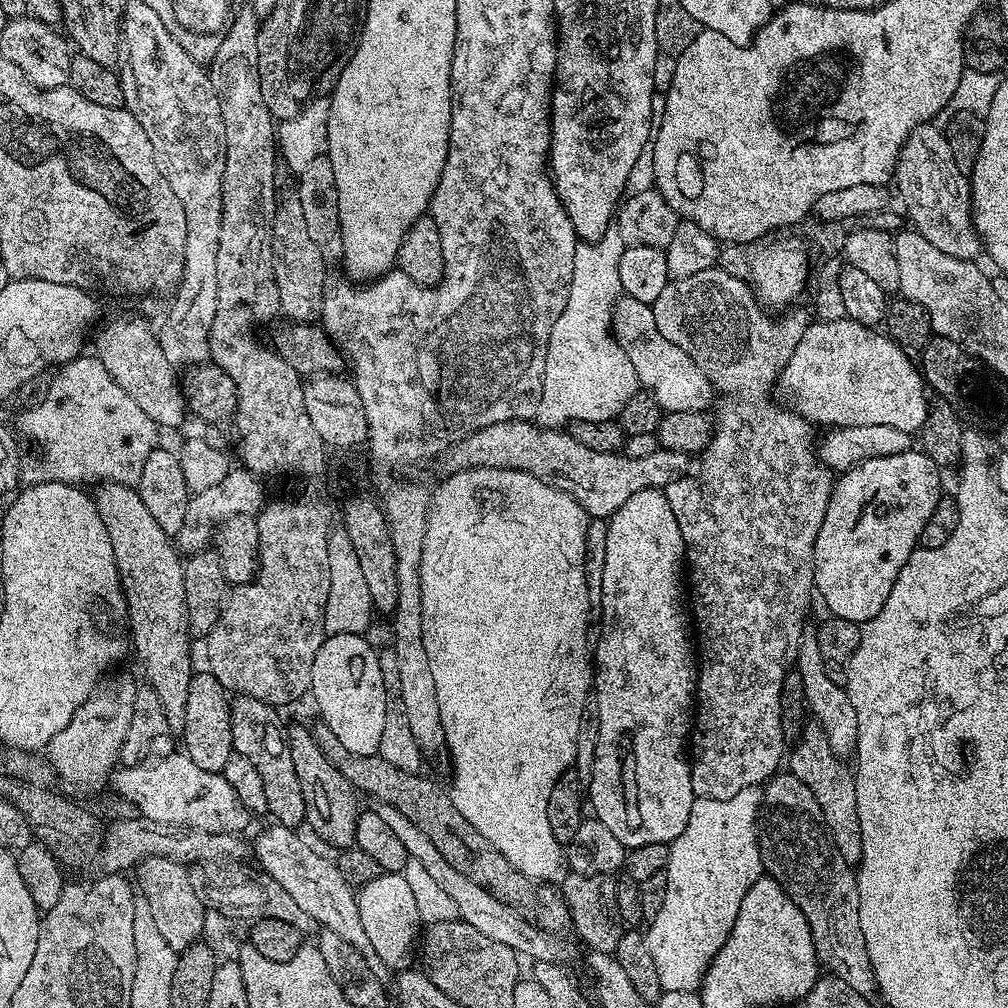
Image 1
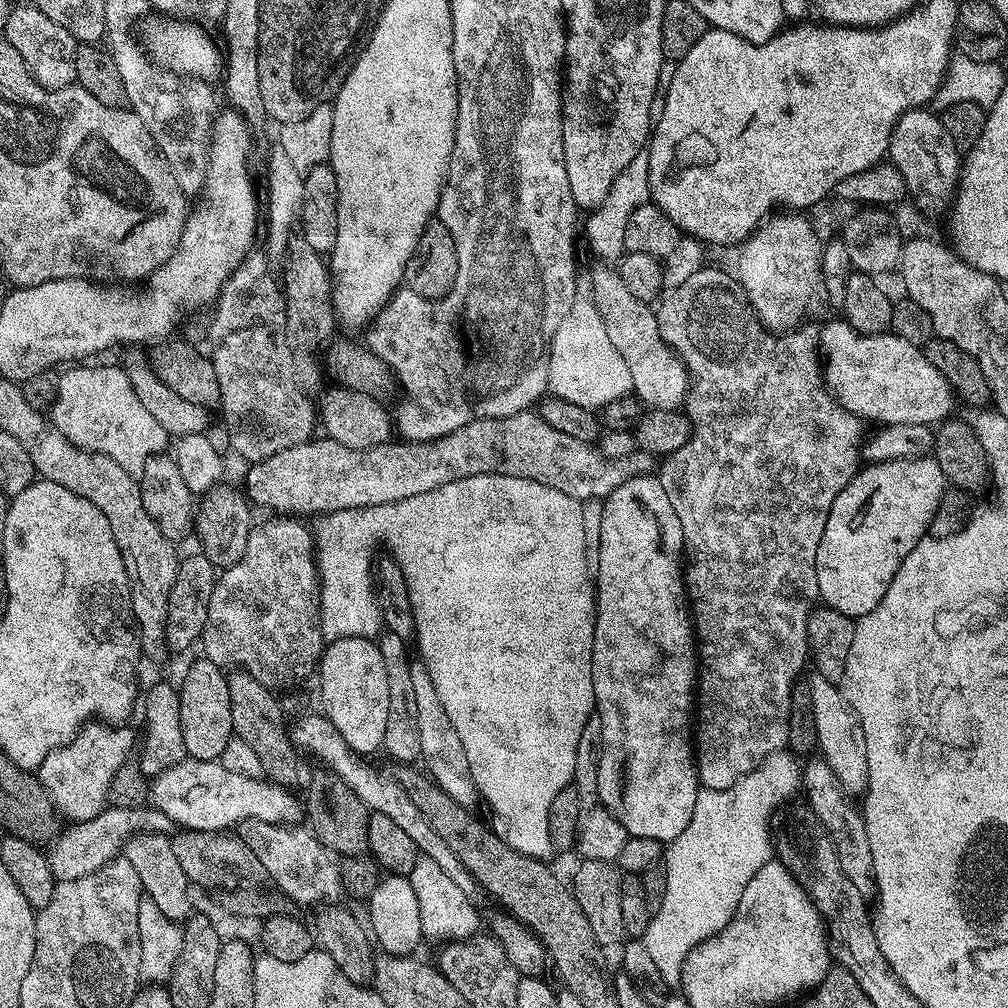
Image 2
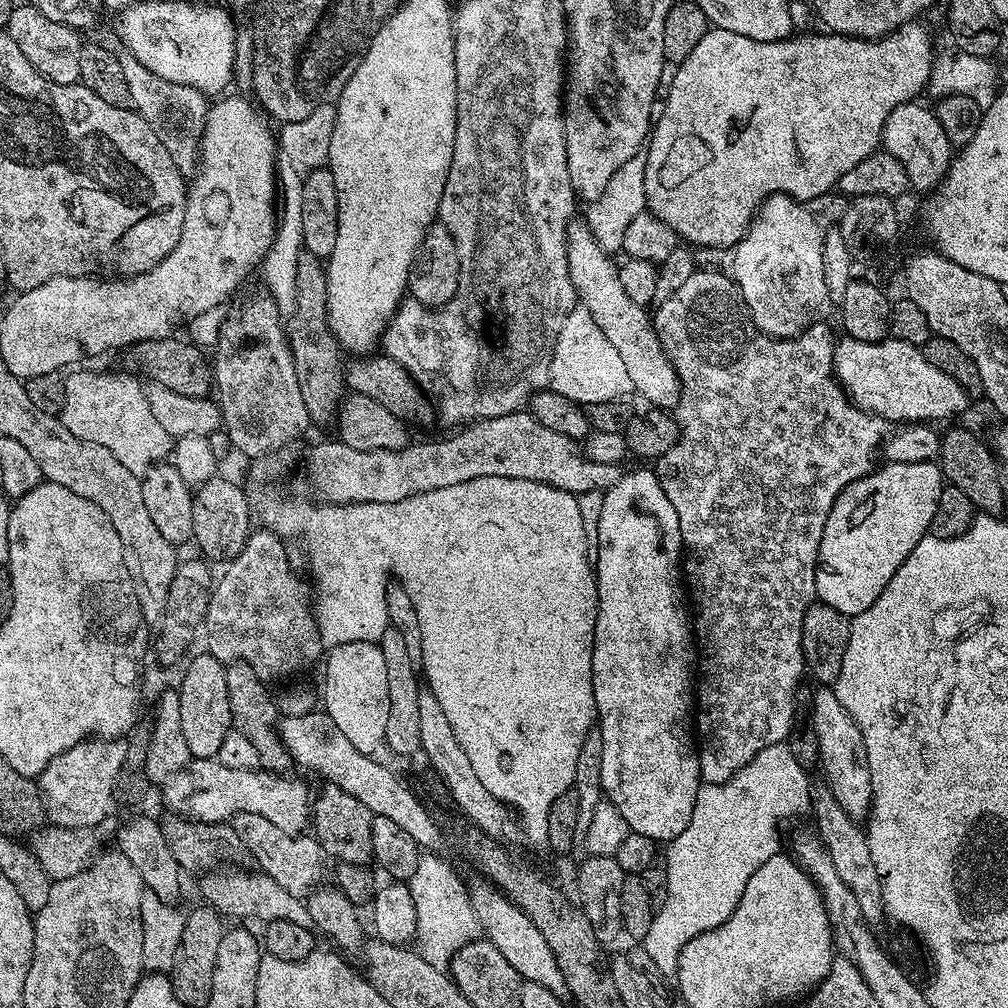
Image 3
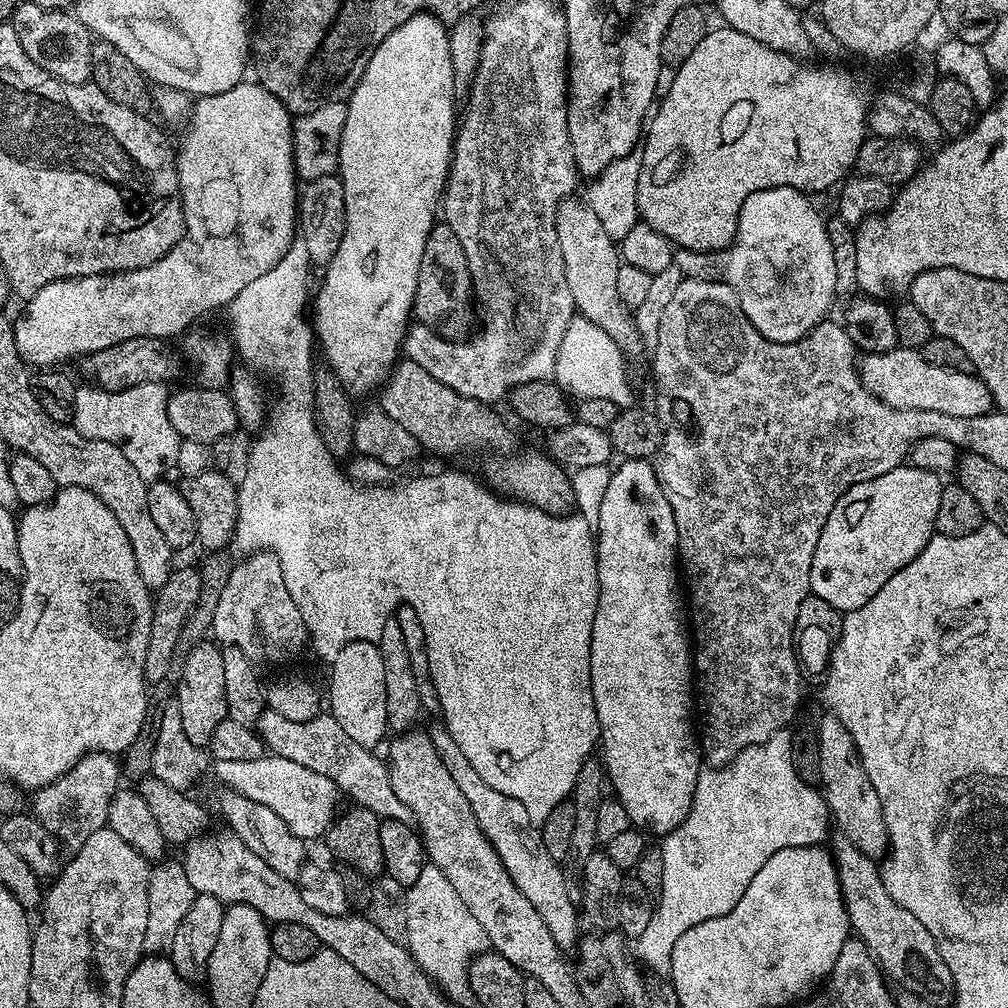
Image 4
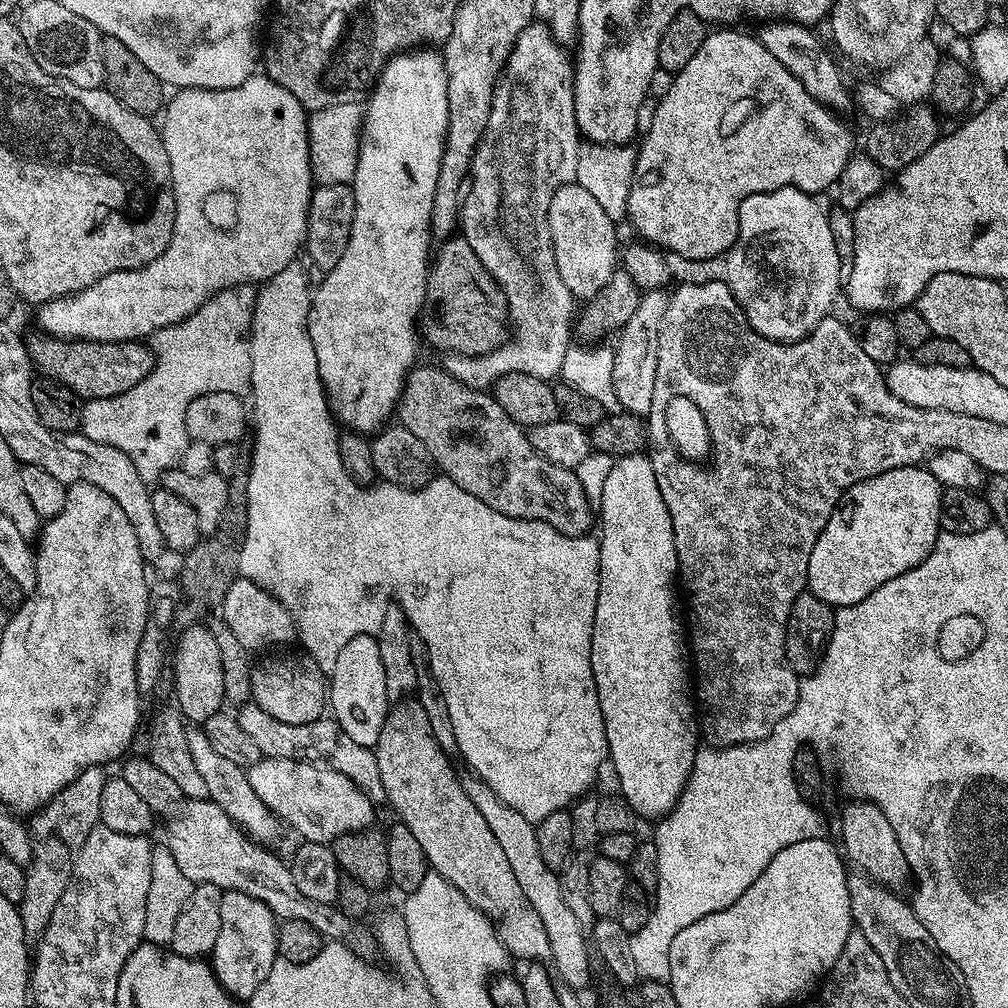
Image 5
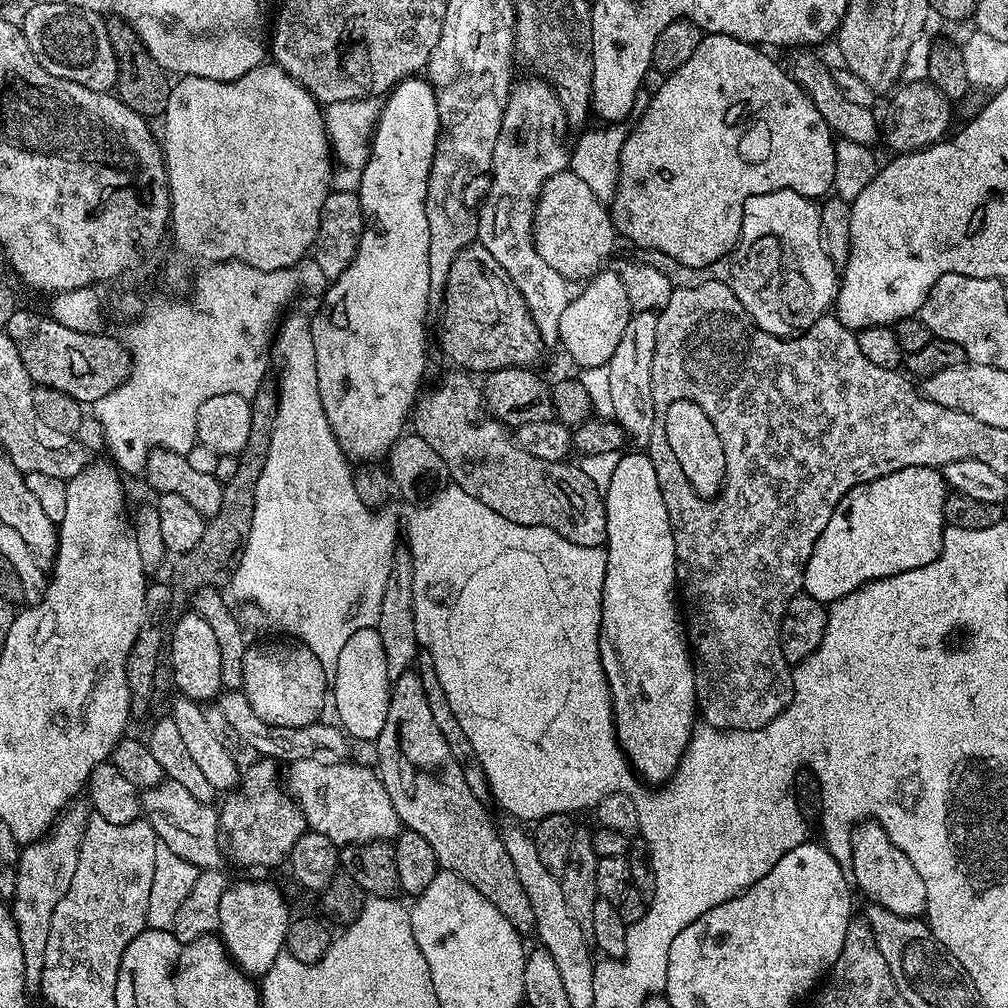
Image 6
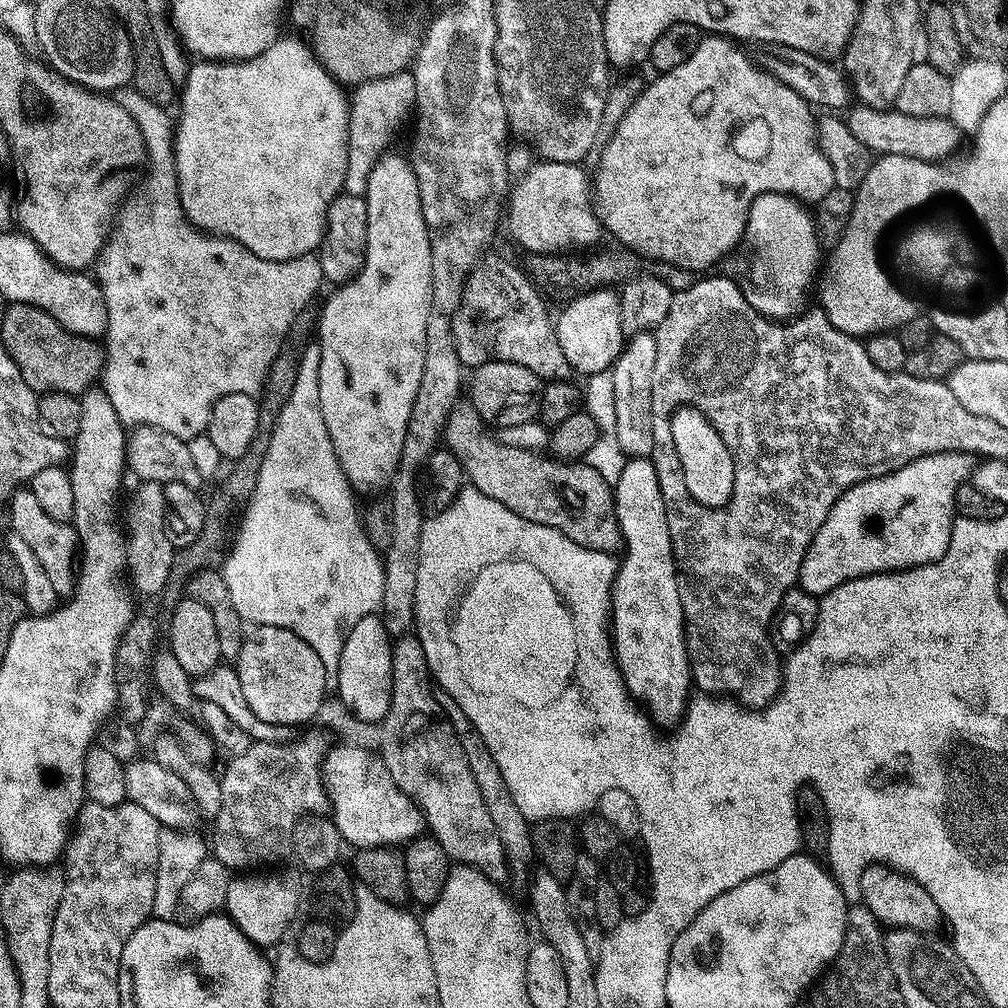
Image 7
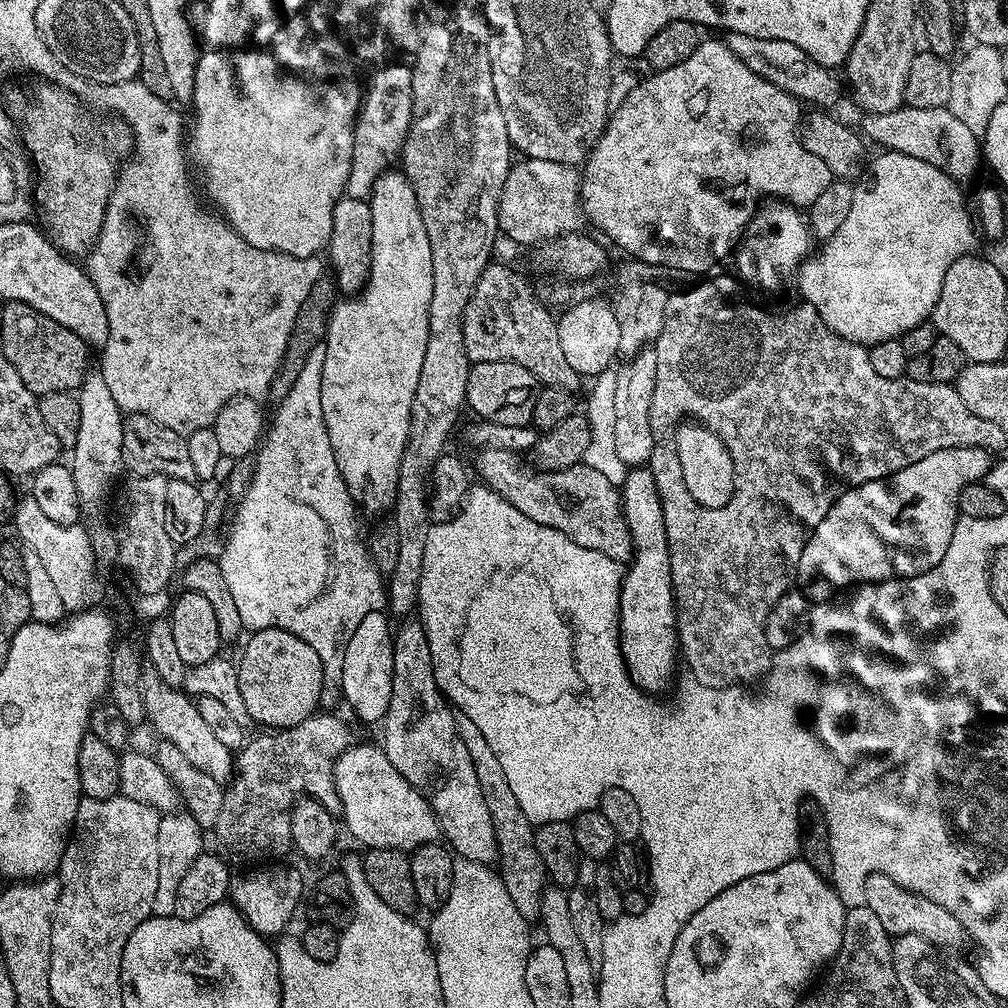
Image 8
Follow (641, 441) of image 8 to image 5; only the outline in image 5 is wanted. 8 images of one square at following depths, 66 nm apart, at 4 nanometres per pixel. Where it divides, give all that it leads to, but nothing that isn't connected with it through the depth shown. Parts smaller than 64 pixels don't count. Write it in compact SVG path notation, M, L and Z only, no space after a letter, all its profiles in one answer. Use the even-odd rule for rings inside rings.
M664 290L644 292L641 295L634 314L626 318L624 327L619 329L620 341L614 344L614 392L618 394L618 402L621 409L632 416L647 417L650 410L650 402L654 402L654 374L658 374L658 330L662 317L666 314L669 293Z

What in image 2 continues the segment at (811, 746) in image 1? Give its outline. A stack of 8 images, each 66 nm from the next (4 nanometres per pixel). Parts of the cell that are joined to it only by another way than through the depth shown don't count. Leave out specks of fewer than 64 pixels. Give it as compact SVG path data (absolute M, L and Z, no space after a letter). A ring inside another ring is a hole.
M822 758L803 762L800 773L802 792L805 792L808 807L818 814L822 826L830 834L834 842L834 850L838 850L838 862L842 862L842 871L858 890L868 894L873 891L874 877L872 875L872 855L870 854L870 838L866 838L866 822L864 813L859 807L852 805L853 797L845 792L838 782L834 770Z

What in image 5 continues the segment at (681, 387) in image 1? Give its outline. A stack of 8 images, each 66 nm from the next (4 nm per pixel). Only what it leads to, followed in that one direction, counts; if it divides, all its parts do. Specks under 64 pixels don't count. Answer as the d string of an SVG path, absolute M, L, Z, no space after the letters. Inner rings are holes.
M575 182L562 185L554 198L550 198L548 225L558 274L562 274L566 290L570 290L570 294L577 301L591 300L618 270L617 225L610 218L606 218L602 206L591 196L590 190Z

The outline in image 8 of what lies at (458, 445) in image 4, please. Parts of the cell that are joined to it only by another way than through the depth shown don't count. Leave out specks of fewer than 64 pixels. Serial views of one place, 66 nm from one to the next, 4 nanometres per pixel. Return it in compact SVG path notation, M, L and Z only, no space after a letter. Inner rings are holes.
M481 448L475 455L476 472L484 479L483 487L503 496L514 510L522 510L526 518L534 518L534 522L566 534L578 546L598 550L606 558L631 561L632 535L620 503L620 488L598 474L598 470L583 462L553 472L527 468L517 453L501 448Z

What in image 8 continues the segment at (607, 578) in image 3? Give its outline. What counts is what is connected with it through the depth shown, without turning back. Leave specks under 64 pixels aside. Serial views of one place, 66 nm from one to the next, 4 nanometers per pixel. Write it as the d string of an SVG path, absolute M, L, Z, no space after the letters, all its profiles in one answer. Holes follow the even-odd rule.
M641 466L627 473L620 488L620 503L624 506L624 517L632 535L632 558L620 581L620 653L632 683L649 694L660 694L656 692L673 687L676 660L678 664L678 637L666 522L662 518L662 502L651 467Z

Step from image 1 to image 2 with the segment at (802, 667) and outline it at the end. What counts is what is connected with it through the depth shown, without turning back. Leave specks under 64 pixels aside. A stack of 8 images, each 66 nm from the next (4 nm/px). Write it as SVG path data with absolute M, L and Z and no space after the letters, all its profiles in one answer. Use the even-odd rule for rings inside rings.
M818 671L808 680L808 700L812 703L812 728L816 731L819 755L834 770L838 782L849 794L863 793L868 784L866 766L866 734L862 734L862 722L850 706L848 699L837 685L831 684Z

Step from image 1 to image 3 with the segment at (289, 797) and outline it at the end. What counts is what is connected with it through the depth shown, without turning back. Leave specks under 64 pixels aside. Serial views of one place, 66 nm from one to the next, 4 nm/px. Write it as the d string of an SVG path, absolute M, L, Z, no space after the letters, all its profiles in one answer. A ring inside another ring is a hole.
M232 662L225 667L226 691L230 693L230 714L232 727L235 731L246 734L250 742L258 750L260 768L277 774L284 774L293 767L291 754L284 748L284 744L277 731L278 711L277 701L267 692L265 681L250 666L239 662Z

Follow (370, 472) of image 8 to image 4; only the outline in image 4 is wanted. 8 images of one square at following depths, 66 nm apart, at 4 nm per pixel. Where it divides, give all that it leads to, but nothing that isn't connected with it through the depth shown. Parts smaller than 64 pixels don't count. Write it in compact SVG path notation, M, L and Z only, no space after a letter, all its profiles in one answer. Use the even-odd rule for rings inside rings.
M422 12L419 16L410 18L402 26L398 26L398 30L394 30L376 47L362 78L356 83L356 89L346 101L348 113L346 122L342 126L338 165L338 175L346 198L344 207L346 230L342 234L342 246L338 246L338 254L334 254L332 261L323 269L324 281L321 282L320 289L317 292L315 289L314 309L310 314L310 322L314 327L319 347L320 344L324 347L324 356L328 359L327 367L341 380L353 397L360 396L363 392L373 391L372 393L375 393L387 380L402 356L404 335L408 332L410 321L414 316L412 307L418 290L418 266L422 266L422 250L426 250L426 238L437 223L438 205L444 195L444 186L448 182L448 167L452 165L452 145L456 142L458 129L458 108L456 112L456 104L452 101L456 96L456 83L458 83L458 77L452 69L452 42L449 29L441 24L437 16L432 15L431 12Z

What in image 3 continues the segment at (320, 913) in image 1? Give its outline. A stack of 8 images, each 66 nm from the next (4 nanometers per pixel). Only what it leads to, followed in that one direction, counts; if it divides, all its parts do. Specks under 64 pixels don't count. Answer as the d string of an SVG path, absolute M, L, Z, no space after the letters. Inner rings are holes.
M240 812L237 816L233 816L230 823L246 852L253 856L254 864L266 870L270 878L274 878L274 882L282 886L282 890L304 898L323 881L320 879L324 876L326 857L319 842L311 835L291 836L278 830L278 826L270 822L270 818L262 818L262 814L249 812Z

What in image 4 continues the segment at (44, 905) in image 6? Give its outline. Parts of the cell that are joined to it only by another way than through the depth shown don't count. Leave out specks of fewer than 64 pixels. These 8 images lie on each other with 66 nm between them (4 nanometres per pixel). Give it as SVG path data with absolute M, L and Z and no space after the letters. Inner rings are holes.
M91 752L45 788L35 789L36 801L31 811L40 825L65 849L81 848L90 834L107 825L110 798L114 798L121 783L120 764L116 760L119 759L111 752Z

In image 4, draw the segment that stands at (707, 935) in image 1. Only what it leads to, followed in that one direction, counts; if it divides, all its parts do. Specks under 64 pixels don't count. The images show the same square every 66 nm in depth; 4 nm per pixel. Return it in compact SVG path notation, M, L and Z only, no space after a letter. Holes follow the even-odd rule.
M787 729L774 733L764 743L755 744L747 747L735 756L729 764L725 764L721 768L706 768L699 774L699 780L695 786L694 802L691 803L690 813L681 822L679 828L663 837L662 844L664 849L660 852L660 896L658 892L658 903L655 905L653 918L650 919L650 926L643 931L642 936L634 940L634 952L642 961L645 969L651 970L655 975L670 977L670 958L674 950L674 942L678 942L678 938L682 934L686 934L686 930L690 930L690 926L698 926L698 922L706 922L710 918L718 918L722 914L726 914L730 910L734 910L734 906L738 906L738 898L742 898L742 894L746 894L746 887L750 886L751 879L754 878L758 871L770 860L770 858L778 852L778 850L788 848L815 847L825 843L828 834L828 826L831 827L831 812L828 804L825 802L823 795L817 789L810 789L809 786L797 776L792 766L792 742Z

